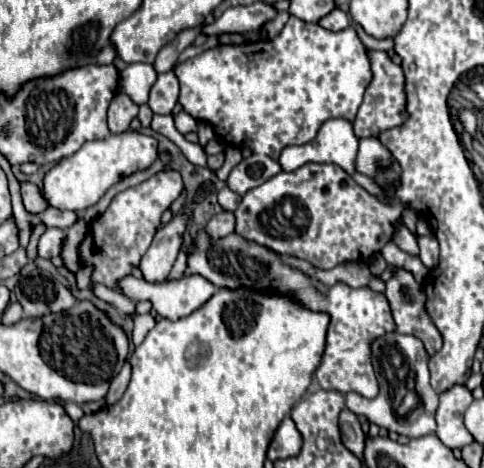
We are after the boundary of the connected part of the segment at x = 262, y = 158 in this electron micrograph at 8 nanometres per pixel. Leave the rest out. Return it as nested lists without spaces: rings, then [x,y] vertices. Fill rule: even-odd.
[[[250,155],[244,157],[228,175],[226,185],[236,191],[238,195],[244,195],[248,189],[262,185],[272,175],[280,173],[282,167],[278,161],[274,161],[268,155]]]

